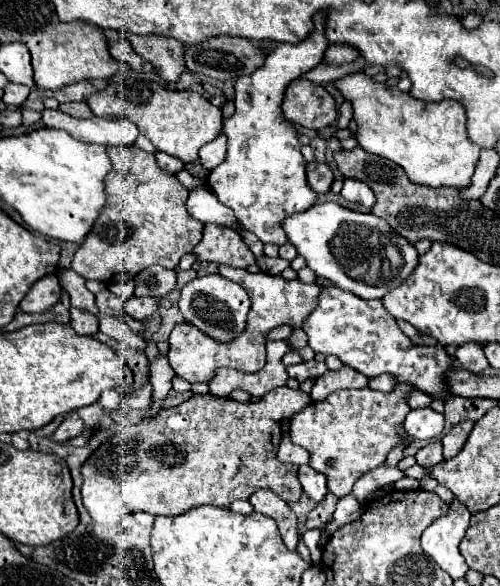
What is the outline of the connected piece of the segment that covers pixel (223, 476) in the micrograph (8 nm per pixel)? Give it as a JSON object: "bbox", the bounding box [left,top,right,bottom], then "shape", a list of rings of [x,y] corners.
{"bbox":[81,386,311,526],"shape":[[[281,386],[269,394],[265,394],[259,402],[235,402],[231,398],[219,398],[219,396],[211,396],[211,394],[195,394],[191,396],[187,402],[175,406],[175,408],[163,408],[155,418],[145,418],[141,420],[139,424],[135,426],[121,426],[117,430],[117,436],[111,438],[109,442],[105,442],[103,446],[99,446],[95,450],[95,454],[85,462],[83,466],[83,486],[81,486],[81,494],[83,494],[83,504],[85,508],[89,510],[91,518],[99,524],[105,524],[105,526],[115,526],[117,520],[125,514],[125,512],[135,512],[135,510],[145,510],[145,512],[151,512],[155,516],[179,516],[191,508],[197,508],[201,504],[211,504],[211,506],[229,506],[233,500],[249,500],[249,496],[259,490],[259,488],[269,488],[273,490],[275,494],[279,494],[285,502],[297,502],[303,494],[301,490],[301,484],[297,480],[297,470],[299,466],[295,464],[281,464],[277,460],[277,448],[279,448],[279,440],[281,440],[281,418],[285,416],[293,416],[297,412],[301,412],[307,404],[311,404],[311,398],[309,394],[301,392],[301,390],[291,390],[287,386]]]}

